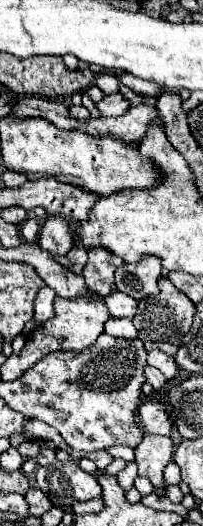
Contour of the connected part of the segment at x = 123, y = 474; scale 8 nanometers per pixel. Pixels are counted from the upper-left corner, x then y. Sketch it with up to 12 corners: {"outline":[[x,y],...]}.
{"outline":[[137,464],[127,468],[117,474],[121,488],[129,490],[137,478]]}

